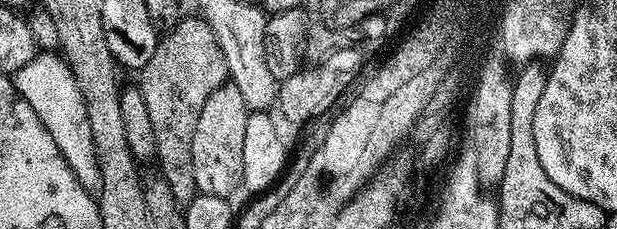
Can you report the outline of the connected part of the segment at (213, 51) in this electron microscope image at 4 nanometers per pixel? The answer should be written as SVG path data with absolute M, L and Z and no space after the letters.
M201 16L181 20L177 28L160 37L153 60L143 66L138 78L137 85L145 96L149 121L153 124L158 173L179 203L189 203L197 193L193 180L193 132L197 132L197 120L201 108L205 108L205 100L229 78L225 56L217 44L217 36L213 36L213 28Z

